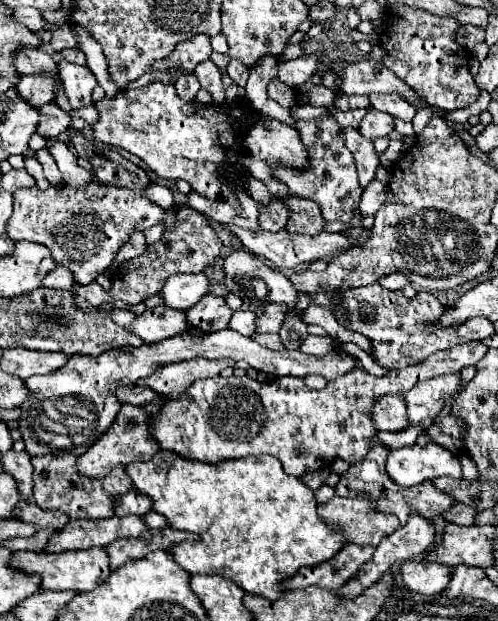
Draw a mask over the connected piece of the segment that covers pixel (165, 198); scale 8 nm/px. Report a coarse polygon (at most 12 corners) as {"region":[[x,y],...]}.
{"region":[[152,184],[144,190],[154,204],[174,208],[174,192]]}

